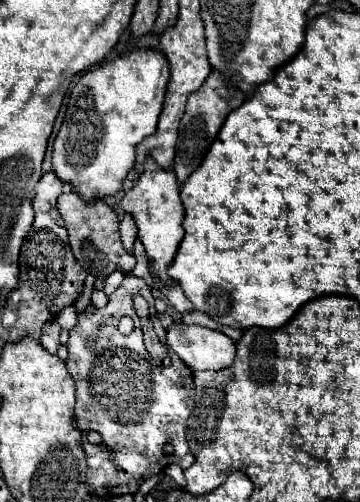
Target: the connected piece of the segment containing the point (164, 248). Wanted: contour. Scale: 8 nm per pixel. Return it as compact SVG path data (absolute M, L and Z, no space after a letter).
M147 156L143 164L143 174L135 180L133 188L125 194L121 206L125 212L135 216L139 238L145 246L149 260L153 262L155 274L163 284L171 284L173 280L167 276L165 268L171 264L179 248L179 242L183 238L183 218L185 218L185 208L179 198L179 182L175 178L173 168L163 168L153 160L153 156Z

